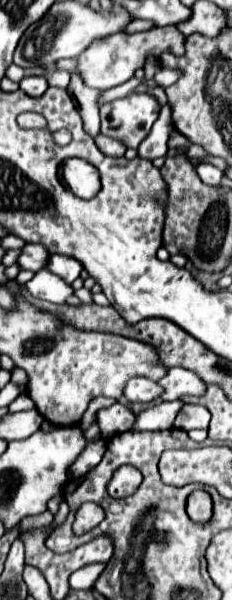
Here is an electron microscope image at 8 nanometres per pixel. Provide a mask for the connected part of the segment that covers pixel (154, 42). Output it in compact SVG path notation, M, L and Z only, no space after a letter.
M156 27L156 29L134 33L134 35L114 33L114 35L108 35L108 39L94 41L78 57L78 73L82 75L88 87L106 91L110 87L126 83L134 75L134 71L144 65L144 59L148 53L154 53L158 57L164 49L170 49L174 55L184 55L184 35L178 33L176 27Z

